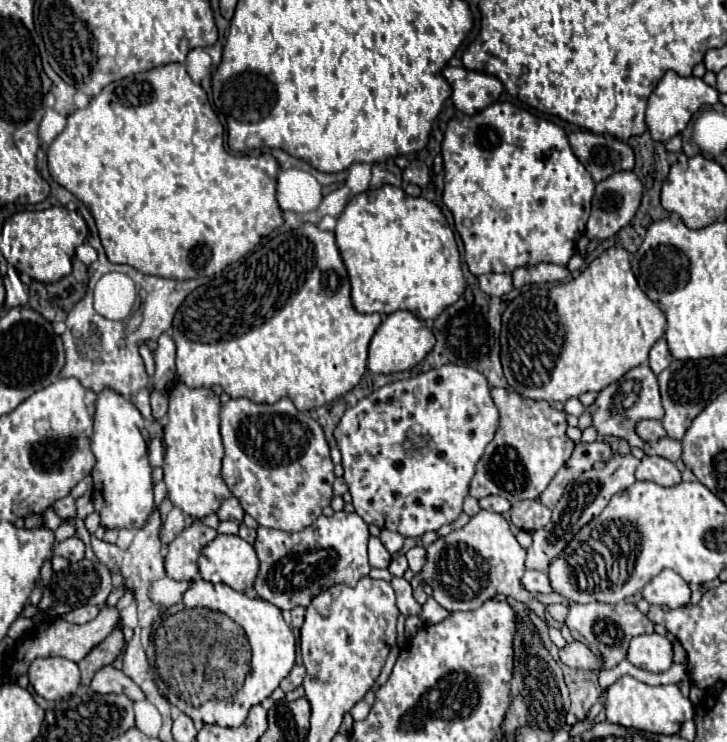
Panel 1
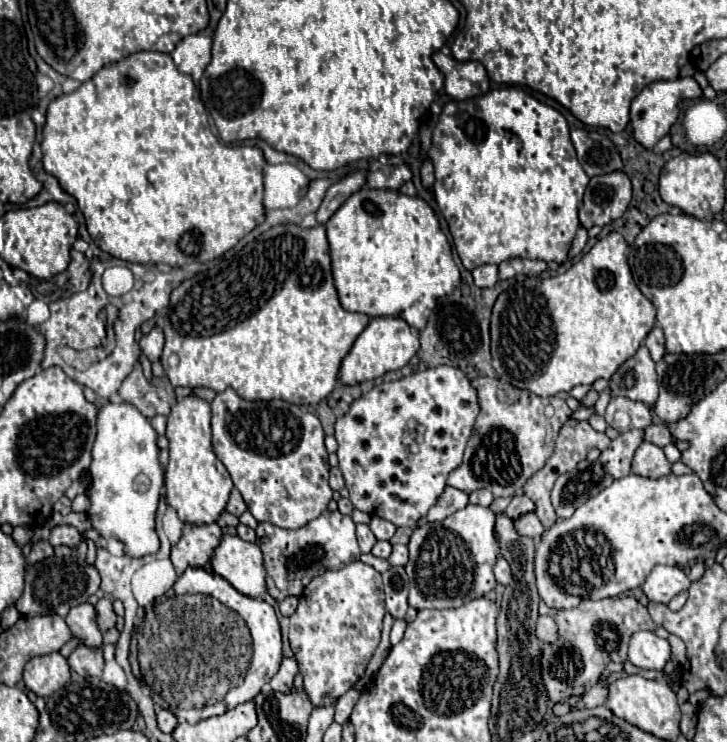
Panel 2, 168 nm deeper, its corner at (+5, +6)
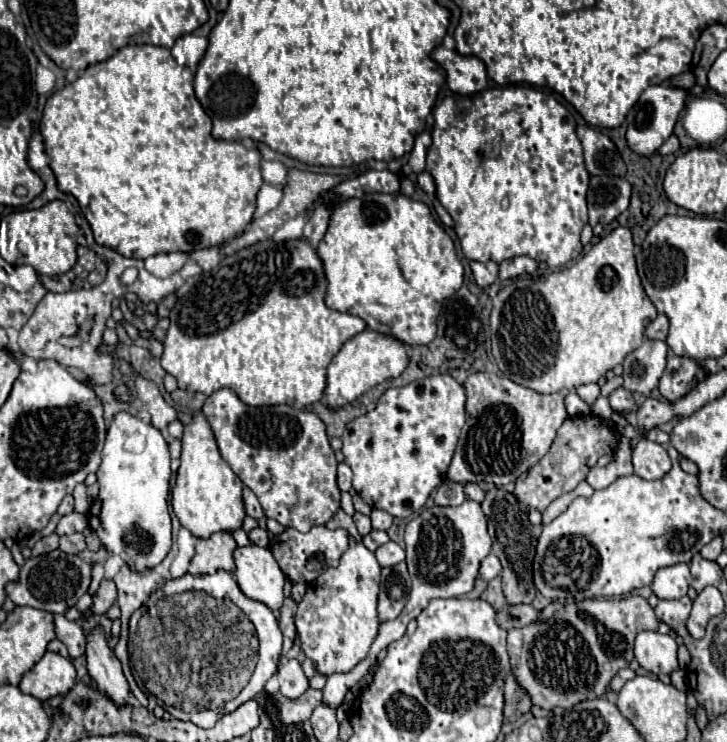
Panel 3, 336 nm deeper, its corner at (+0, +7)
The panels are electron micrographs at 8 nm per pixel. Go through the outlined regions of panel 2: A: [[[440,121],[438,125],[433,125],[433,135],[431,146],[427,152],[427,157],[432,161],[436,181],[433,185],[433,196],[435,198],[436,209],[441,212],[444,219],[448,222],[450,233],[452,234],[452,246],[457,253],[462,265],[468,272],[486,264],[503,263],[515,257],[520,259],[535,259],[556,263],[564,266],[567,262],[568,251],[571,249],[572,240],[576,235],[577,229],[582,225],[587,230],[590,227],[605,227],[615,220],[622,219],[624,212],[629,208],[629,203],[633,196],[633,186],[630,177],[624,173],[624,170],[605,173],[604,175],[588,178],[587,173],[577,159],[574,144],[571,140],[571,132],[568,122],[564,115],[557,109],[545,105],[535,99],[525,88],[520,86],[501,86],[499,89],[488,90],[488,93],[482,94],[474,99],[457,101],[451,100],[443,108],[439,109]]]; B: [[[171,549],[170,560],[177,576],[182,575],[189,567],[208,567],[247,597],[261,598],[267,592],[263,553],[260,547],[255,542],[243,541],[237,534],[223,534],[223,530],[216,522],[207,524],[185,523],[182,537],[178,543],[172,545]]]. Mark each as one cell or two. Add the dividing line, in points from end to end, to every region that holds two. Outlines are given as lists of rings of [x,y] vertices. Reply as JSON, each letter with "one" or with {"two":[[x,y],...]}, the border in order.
{"A":{"two":[[590,178],[584,189],[582,203],[577,212],[581,224]]},"B":{"two":[[223,534],[210,554],[208,566]]}}

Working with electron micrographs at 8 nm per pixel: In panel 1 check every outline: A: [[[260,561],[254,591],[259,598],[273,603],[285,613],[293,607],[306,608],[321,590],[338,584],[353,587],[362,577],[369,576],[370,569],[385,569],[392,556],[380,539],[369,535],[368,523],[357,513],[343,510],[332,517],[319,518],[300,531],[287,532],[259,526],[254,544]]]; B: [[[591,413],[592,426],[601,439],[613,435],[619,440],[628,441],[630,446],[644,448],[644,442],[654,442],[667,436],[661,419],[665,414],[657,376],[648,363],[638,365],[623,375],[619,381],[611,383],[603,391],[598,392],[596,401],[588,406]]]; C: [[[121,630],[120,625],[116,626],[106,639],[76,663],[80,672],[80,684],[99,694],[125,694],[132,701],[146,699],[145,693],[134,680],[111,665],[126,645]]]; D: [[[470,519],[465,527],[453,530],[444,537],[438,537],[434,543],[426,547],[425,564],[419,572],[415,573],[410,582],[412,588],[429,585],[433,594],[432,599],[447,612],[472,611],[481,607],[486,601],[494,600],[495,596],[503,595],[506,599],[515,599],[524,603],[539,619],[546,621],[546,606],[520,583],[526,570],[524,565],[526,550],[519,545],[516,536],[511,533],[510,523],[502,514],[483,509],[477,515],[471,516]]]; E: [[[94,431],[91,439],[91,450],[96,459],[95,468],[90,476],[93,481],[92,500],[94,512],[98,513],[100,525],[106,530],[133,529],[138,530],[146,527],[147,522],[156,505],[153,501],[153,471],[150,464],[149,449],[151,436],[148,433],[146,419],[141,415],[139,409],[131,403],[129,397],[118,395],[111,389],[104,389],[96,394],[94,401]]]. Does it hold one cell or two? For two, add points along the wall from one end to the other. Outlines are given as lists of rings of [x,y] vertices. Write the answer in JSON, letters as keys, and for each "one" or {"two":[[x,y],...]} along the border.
{"A":{"two":[[370,536],[367,542],[367,559],[372,567]]},"B":{"two":[[659,420],[655,418],[642,418],[634,426],[634,431],[644,441]]},"C":{"two":[[110,664],[101,666],[92,675],[89,686]]},"D":"one","E":"one"}

